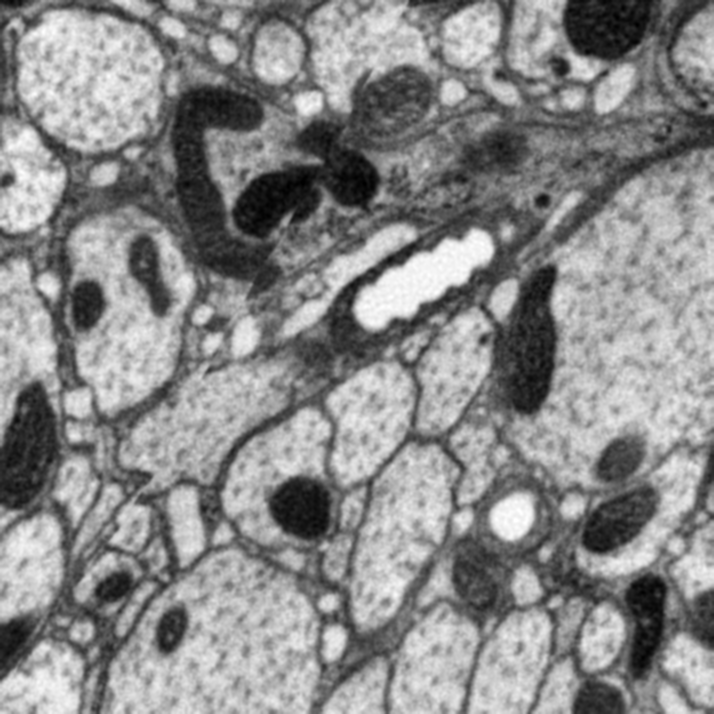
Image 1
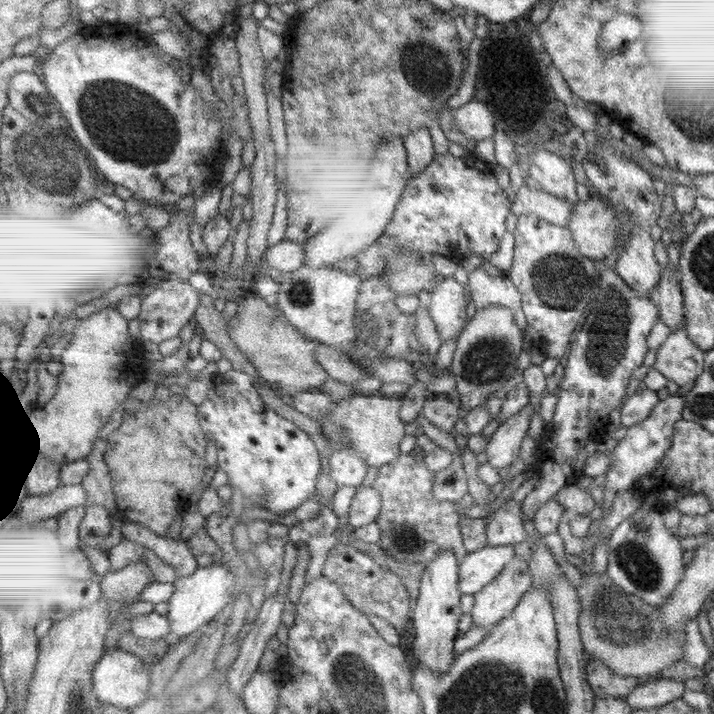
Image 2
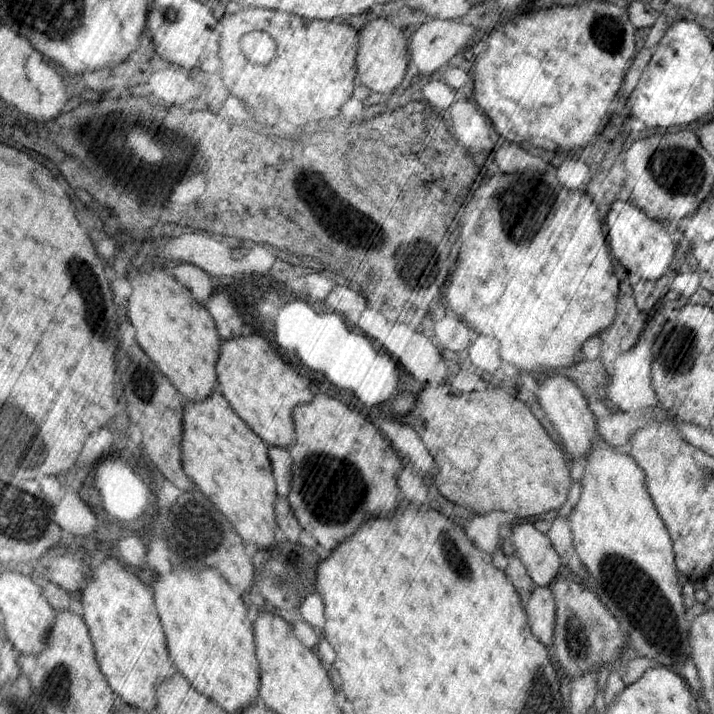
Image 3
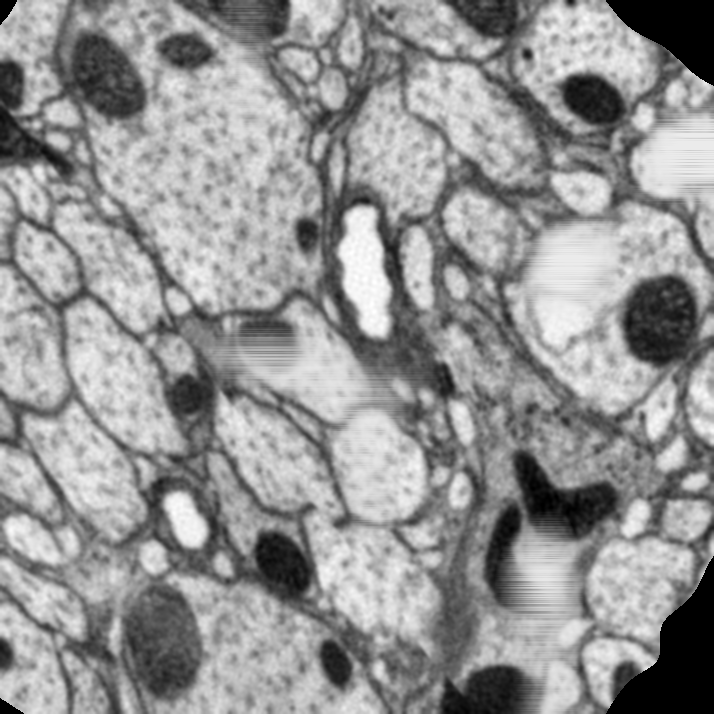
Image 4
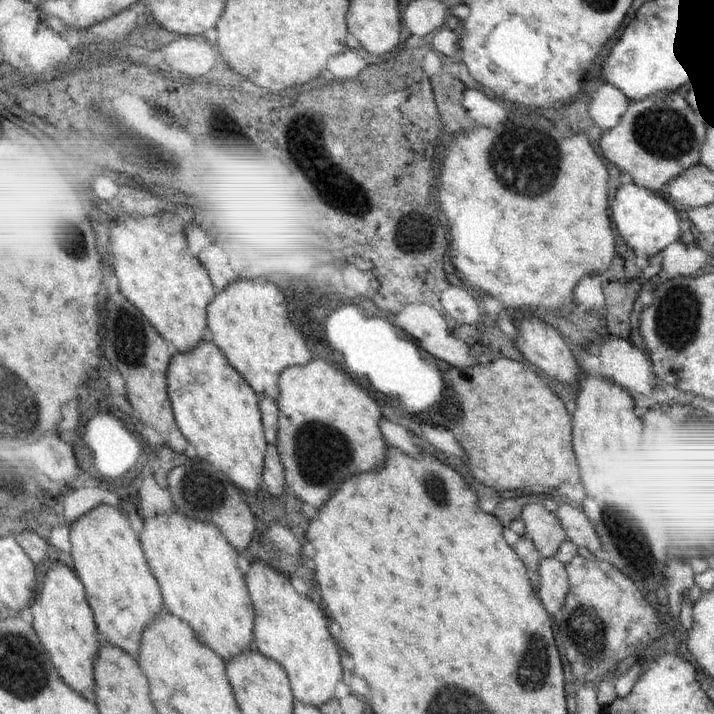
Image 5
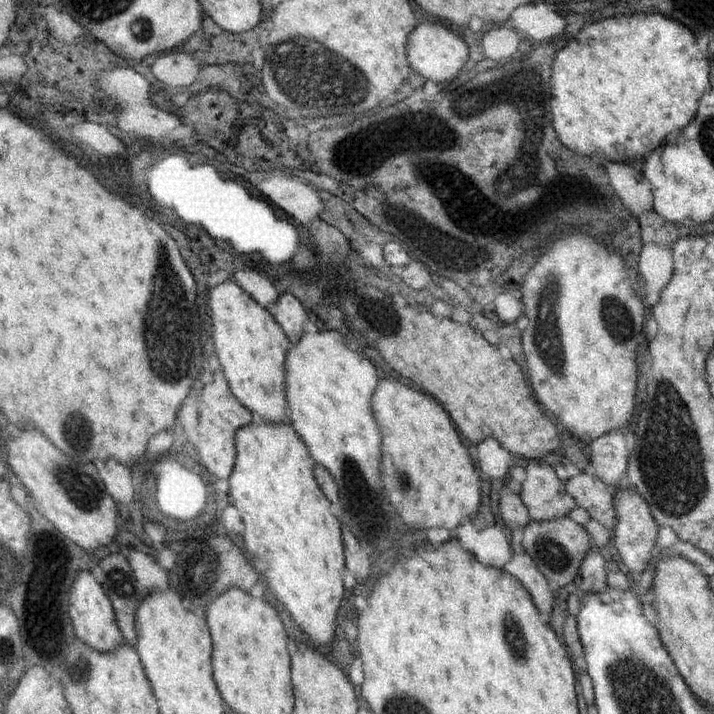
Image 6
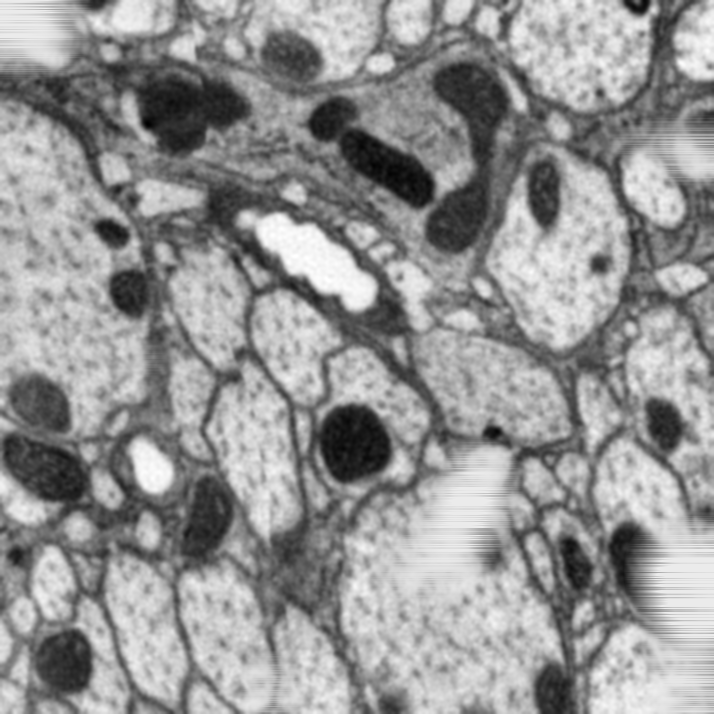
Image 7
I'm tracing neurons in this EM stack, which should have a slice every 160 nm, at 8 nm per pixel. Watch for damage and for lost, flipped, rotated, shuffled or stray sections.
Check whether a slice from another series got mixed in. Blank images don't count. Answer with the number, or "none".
2

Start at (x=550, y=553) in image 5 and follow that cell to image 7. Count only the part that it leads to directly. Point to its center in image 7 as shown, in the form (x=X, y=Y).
(x=538, y=482)

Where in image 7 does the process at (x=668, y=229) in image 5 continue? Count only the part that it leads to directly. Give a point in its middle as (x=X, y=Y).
(x=648, y=185)

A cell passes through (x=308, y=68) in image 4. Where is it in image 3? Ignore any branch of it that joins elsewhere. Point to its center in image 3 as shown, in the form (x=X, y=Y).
(x=541, y=608)

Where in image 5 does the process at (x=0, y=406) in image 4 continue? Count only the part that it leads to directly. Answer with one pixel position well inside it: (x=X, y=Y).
(x=122, y=691)

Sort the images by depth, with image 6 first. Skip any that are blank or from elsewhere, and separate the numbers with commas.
6, 1, 7, 3, 5, 4

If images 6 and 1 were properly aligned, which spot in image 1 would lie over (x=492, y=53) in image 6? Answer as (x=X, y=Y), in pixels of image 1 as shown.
(x=230, y=60)

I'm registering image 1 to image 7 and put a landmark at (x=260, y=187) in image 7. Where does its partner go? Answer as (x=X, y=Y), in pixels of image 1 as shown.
(x=416, y=241)

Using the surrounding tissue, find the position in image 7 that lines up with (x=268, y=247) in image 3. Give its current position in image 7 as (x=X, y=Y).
(x=301, y=190)

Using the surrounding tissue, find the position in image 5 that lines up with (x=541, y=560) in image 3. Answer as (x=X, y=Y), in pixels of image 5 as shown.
(x=542, y=526)

